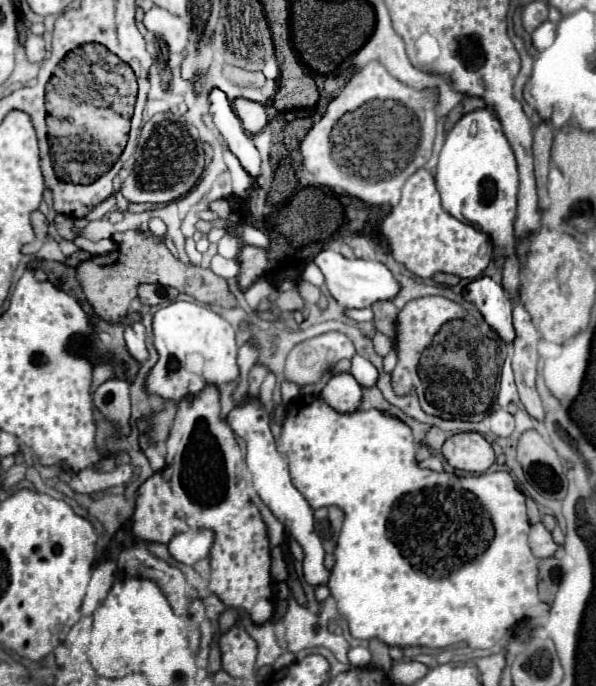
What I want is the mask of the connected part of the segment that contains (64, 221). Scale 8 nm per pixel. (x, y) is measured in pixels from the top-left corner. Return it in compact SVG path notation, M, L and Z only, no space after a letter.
M58 215L58 217L54 219L54 223L56 223L56 229L58 229L58 233L60 233L62 239L74 241L74 239L78 237L78 233L72 231L72 219L70 219L70 217L66 217L66 215Z

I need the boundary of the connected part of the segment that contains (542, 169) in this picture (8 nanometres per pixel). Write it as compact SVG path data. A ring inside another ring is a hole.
M540 121L540 125L534 131L534 171L536 171L536 183L538 183L538 195L540 203L546 199L546 177L550 169L550 147L552 147L552 129L548 123Z

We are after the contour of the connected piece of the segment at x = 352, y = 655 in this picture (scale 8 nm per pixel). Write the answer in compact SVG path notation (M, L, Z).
M366 647L350 649L348 659L350 659L350 665L354 665L354 667L364 667L364 665L370 663L370 651L368 651Z

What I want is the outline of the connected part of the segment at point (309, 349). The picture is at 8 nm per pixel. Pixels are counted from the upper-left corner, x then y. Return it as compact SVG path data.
M338 331L322 333L314 339L298 343L288 353L284 379L296 383L298 387L318 383L332 365L346 357L352 359L354 355L356 349L346 335Z

